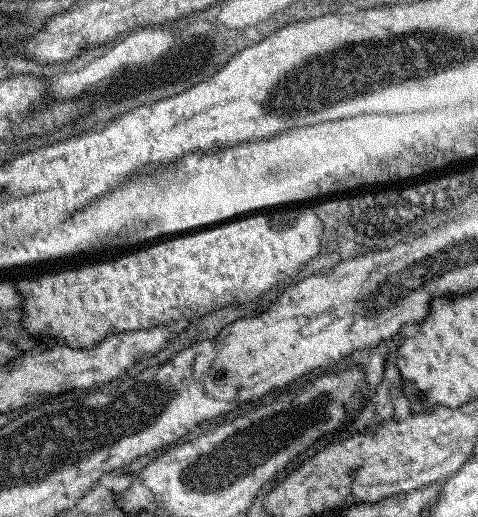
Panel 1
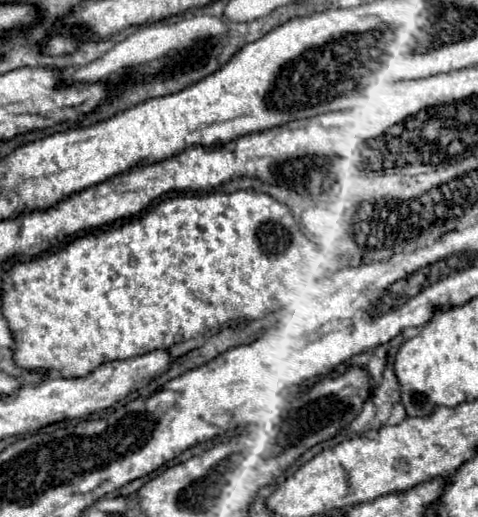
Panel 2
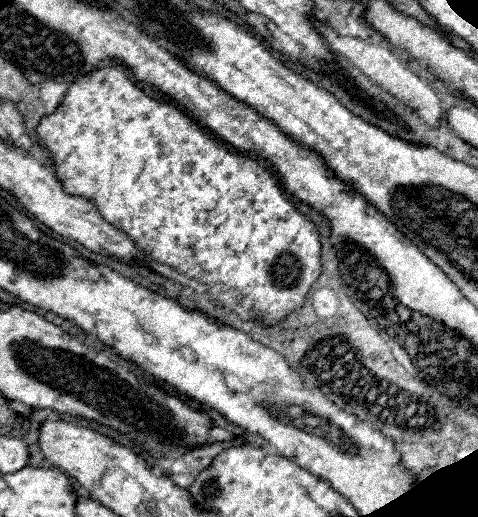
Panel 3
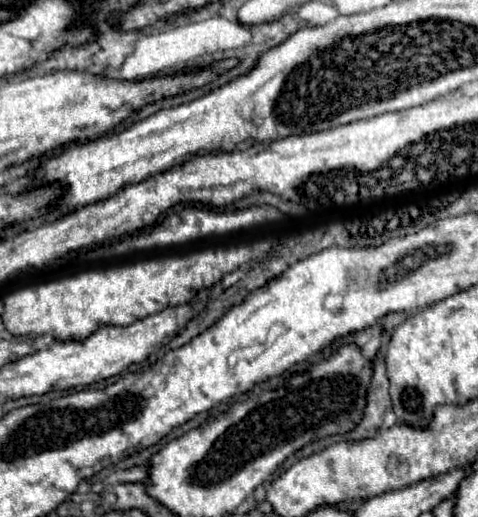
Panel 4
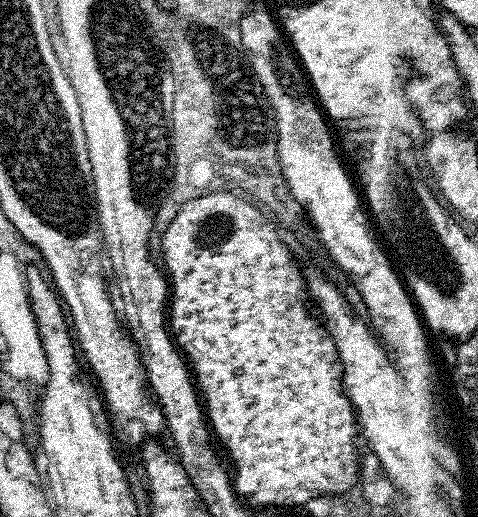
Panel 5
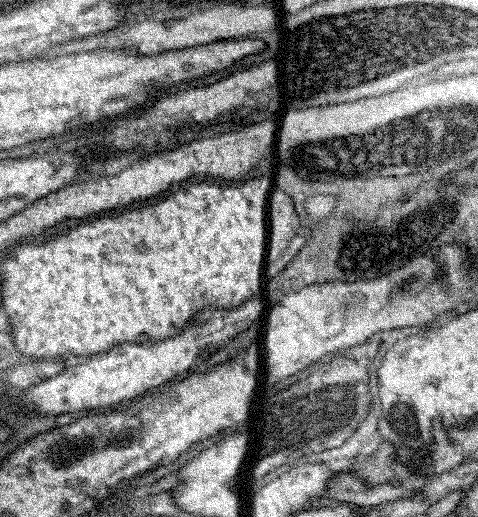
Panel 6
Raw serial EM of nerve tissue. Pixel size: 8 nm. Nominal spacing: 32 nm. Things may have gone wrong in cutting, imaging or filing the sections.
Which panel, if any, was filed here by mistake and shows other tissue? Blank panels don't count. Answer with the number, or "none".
none

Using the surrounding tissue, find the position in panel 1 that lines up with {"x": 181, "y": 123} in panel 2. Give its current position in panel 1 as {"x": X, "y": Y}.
{"x": 180, "y": 127}

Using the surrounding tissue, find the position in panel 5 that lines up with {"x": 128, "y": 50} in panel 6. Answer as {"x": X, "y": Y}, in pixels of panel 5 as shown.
{"x": 38, "y": 386}

